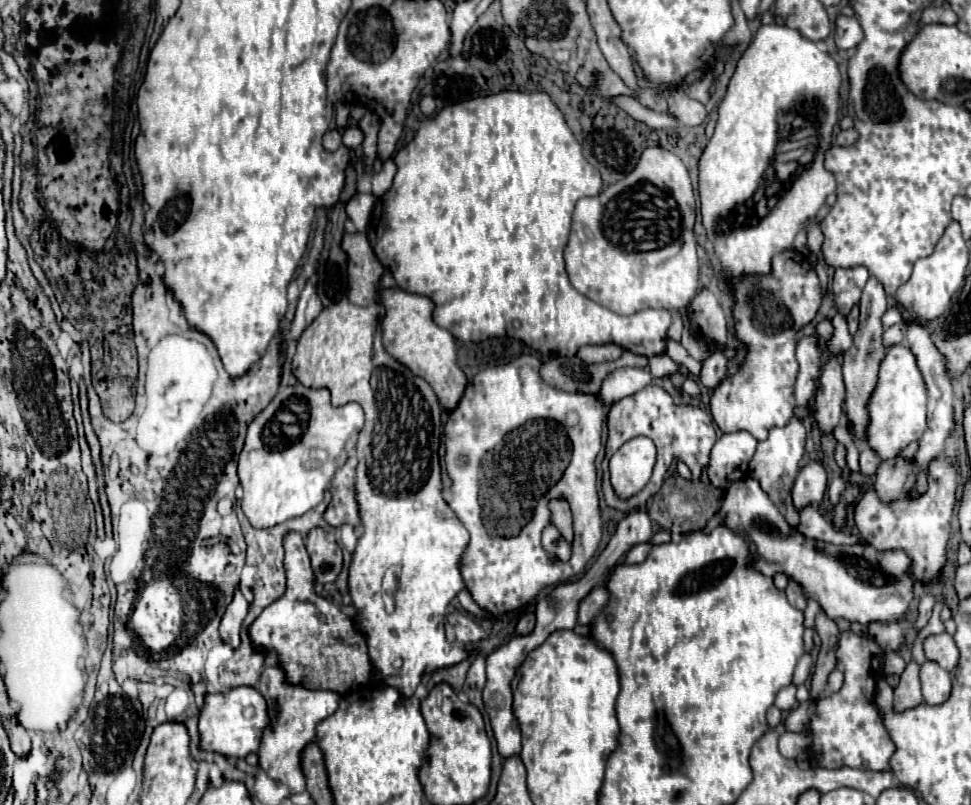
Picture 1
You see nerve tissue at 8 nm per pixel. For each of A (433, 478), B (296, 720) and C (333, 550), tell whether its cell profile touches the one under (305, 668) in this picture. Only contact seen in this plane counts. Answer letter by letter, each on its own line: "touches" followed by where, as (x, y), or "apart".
A: touches (367, 644)
B: touches (302, 683)
C: touches (307, 550)

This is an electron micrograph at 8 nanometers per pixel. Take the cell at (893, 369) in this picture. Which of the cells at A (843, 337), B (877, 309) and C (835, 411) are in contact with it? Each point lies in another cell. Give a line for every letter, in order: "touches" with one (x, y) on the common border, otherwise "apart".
A: apart
B: touches (872, 393)
C: apart

